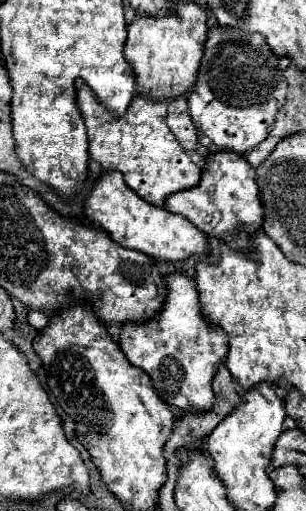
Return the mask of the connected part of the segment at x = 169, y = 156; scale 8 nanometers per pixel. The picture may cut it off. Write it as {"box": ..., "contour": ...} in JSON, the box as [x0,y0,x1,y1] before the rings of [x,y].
{"box":[75,80,201,206],"contour":[[[85,80],[75,82],[77,104],[85,118],[89,136],[89,154],[103,170],[119,170],[131,190],[143,200],[163,206],[165,198],[173,192],[193,188],[199,182],[201,168],[193,164],[189,154],[181,150],[181,144],[167,126],[167,102],[155,100],[145,94],[137,94],[123,116],[113,114],[109,108],[99,104],[93,90]]]}

